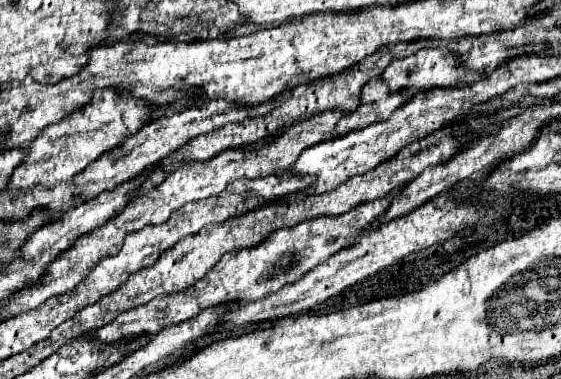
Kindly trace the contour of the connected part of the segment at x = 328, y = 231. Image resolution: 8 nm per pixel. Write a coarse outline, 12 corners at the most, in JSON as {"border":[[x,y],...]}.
{"border":[[403,191],[273,231],[121,313],[101,343],[259,301],[355,245]]}

